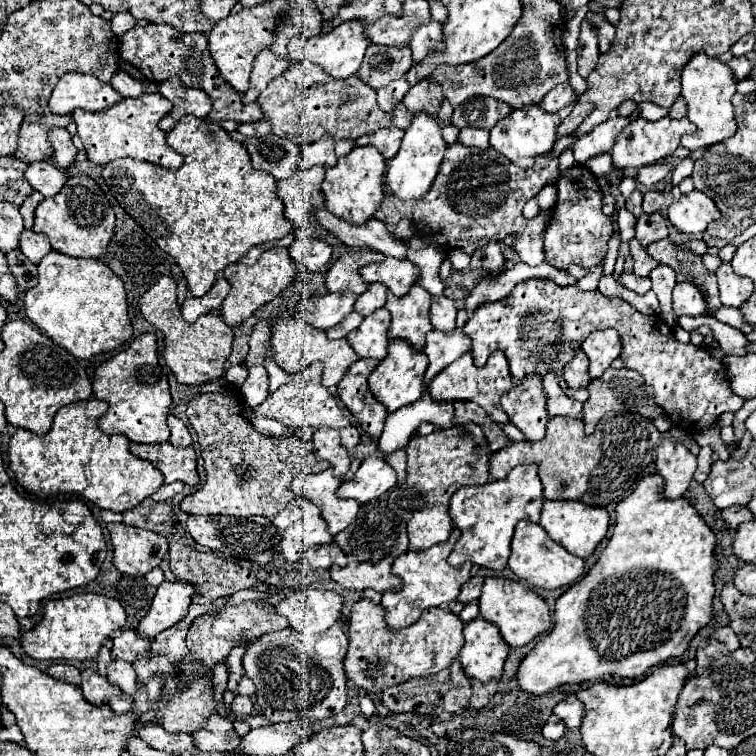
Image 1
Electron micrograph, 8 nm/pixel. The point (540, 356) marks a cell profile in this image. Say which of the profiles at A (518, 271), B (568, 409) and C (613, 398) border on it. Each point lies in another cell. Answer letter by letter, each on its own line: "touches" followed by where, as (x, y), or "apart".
A: touches (521, 281)
B: touches (554, 374)
C: touches (653, 393)

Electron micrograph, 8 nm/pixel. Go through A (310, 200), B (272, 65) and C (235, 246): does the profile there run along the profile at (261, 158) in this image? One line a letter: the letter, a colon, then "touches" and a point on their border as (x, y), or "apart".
A: touches (287, 177)
B: apart
C: touches (257, 169)

